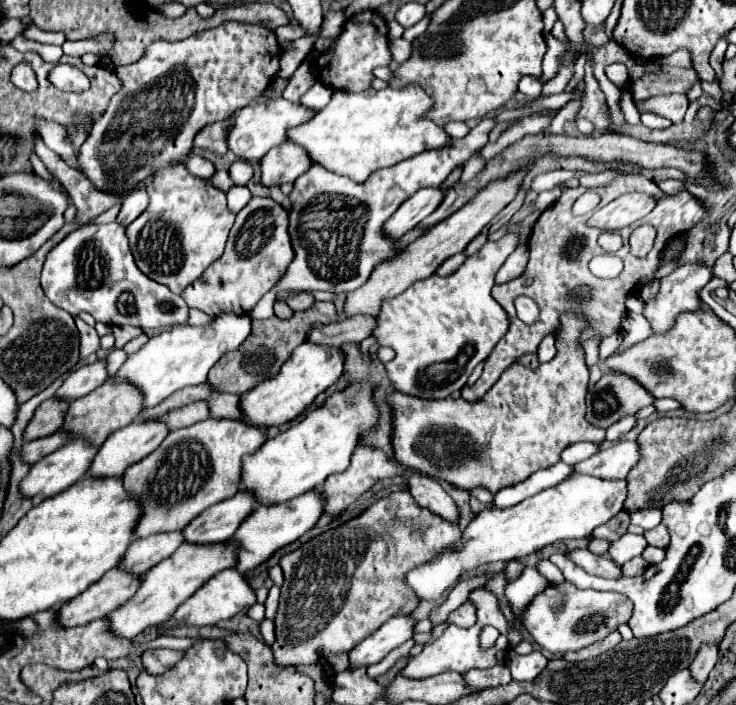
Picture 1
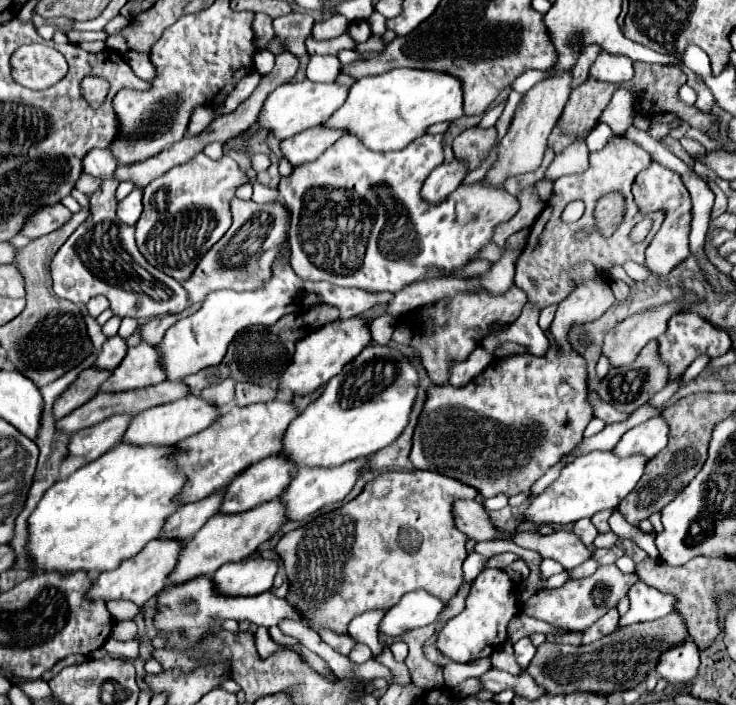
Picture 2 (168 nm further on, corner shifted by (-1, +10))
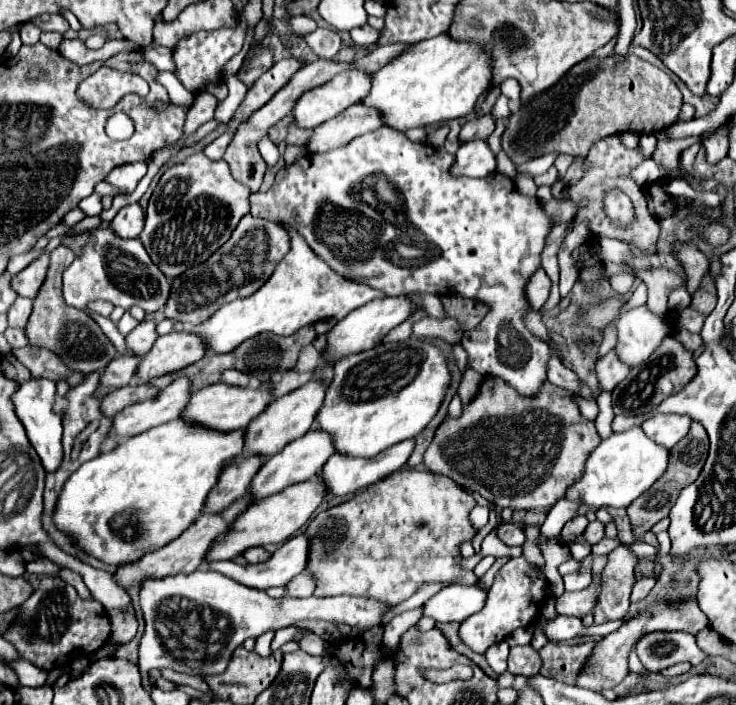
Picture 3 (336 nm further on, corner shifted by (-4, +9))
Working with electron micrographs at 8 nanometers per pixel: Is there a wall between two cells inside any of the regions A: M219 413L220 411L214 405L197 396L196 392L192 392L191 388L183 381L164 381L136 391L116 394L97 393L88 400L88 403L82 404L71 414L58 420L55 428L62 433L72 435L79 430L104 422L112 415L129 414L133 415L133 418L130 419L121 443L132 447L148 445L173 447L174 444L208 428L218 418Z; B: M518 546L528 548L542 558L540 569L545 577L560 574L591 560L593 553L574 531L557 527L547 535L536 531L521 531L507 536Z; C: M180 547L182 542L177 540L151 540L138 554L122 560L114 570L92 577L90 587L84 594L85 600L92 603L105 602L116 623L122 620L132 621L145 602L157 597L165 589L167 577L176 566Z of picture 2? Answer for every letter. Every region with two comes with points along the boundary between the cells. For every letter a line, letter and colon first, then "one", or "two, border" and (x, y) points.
A: two, border (191, 392), (179, 399), (155, 405), (133, 415)
B: two, border (542, 559), (546, 557), (553, 558), (565, 570)
C: two, border (106, 603), (112, 599), (126, 599), (140, 607)

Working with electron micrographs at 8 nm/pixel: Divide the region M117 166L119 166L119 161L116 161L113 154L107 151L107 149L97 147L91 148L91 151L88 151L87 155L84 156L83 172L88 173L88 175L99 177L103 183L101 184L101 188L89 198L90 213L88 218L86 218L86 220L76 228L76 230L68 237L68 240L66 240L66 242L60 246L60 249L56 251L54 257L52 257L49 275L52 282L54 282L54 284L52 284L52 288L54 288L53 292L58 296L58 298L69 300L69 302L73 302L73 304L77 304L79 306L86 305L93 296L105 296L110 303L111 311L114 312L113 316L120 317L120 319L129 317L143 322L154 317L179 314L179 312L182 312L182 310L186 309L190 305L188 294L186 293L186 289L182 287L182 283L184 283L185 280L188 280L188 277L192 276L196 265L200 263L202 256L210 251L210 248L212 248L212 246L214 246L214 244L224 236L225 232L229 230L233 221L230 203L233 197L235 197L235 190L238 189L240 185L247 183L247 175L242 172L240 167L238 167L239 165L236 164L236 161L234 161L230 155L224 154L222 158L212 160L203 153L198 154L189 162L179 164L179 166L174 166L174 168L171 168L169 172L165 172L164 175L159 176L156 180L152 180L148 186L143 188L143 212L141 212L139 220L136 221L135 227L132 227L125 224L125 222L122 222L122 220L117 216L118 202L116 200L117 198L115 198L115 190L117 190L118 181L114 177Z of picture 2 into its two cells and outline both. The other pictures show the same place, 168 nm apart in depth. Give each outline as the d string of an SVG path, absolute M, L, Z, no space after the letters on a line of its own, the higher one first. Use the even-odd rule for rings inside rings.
M91 148L91 151L84 156L83 172L99 177L103 183L101 188L89 198L88 218L76 228L52 257L49 275L54 282L53 292L58 298L69 300L79 306L86 305L93 296L105 296L110 303L111 311L114 312L113 316L120 317L120 319L129 317L143 322L154 317L179 314L190 305L186 289L182 287L182 283L164 274L160 269L154 268L145 260L135 243L135 227L125 224L117 216L118 202L115 198L115 190L117 190L118 181L114 177L117 166L119 166L119 161L116 161L107 149Z
M203 153L152 180L143 188L143 212L135 224L135 243L154 268L184 283L202 256L232 225L231 200L235 190L247 183L247 175L230 155L212 160Z

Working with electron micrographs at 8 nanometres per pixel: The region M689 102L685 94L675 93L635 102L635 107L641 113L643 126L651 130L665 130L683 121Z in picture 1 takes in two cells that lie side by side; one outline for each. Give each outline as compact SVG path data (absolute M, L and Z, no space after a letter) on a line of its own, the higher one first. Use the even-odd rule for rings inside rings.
M675 93L655 96L635 102L636 108L642 112L653 112L671 120L674 124L683 121L687 112L689 100L685 94Z
M642 112L641 113L641 122L643 126L650 128L651 130L665 130L674 124L671 120L663 116L658 116L653 112Z

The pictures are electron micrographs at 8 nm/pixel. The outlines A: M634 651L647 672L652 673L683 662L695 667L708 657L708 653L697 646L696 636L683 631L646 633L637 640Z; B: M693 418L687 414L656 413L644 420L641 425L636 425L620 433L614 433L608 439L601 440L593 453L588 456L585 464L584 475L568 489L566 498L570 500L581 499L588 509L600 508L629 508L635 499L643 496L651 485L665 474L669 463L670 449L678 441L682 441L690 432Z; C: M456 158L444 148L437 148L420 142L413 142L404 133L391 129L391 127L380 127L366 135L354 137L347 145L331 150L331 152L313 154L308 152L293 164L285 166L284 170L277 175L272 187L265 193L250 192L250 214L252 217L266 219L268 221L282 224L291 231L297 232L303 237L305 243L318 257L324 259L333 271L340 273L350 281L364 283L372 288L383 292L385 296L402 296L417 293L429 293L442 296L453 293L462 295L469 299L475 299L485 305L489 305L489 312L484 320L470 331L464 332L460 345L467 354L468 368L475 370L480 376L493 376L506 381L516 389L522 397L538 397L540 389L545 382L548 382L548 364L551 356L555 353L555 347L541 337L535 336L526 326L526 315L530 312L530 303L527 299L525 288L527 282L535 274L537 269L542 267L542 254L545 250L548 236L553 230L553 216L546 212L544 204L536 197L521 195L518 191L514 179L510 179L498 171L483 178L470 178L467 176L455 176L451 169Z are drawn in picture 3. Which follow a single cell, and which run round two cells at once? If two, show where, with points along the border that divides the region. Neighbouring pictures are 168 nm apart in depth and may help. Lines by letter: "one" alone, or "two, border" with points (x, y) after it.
A: one
B: two, border (641, 425), (642, 430), (652, 440), (663, 444), (669, 450)
C: one

